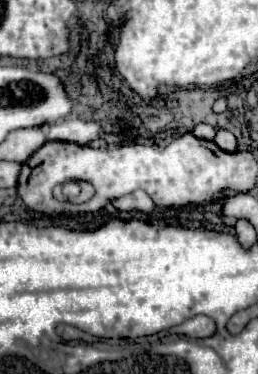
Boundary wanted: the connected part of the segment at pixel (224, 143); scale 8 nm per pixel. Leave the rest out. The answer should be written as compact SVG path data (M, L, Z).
M219 129L213 141L215 141L223 151L227 151L227 153L235 153L235 151L237 151L237 139L235 135L233 135L231 131L227 131L227 129Z

